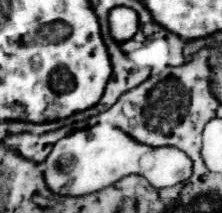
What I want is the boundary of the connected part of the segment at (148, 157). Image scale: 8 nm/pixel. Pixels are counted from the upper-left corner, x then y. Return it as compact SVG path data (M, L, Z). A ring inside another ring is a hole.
M98 122L96 126L74 130L72 134L60 138L54 144L52 152L48 154L44 170L46 184L54 194L72 194L72 196L96 192L128 174L144 176L146 180L150 180L154 188L168 188L178 182L186 182L190 178L192 162L178 148L172 146L152 148L134 140L116 126Z

